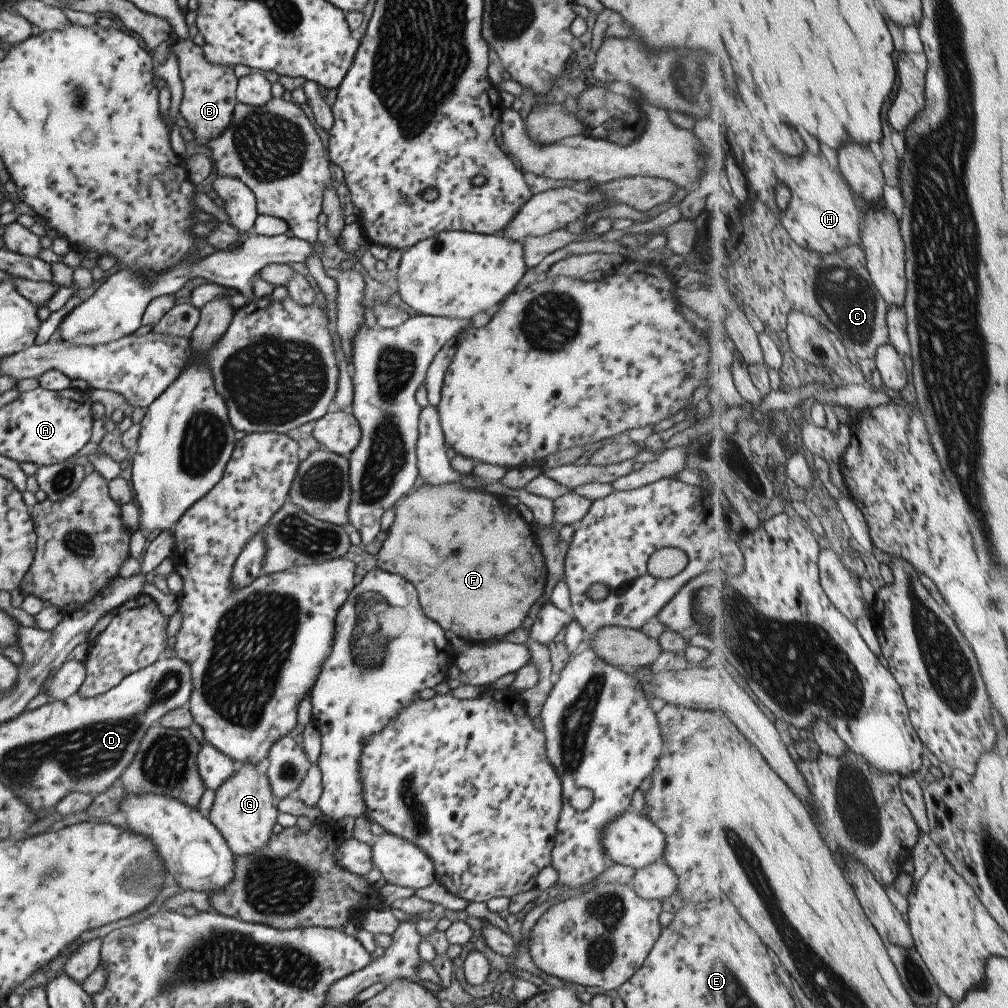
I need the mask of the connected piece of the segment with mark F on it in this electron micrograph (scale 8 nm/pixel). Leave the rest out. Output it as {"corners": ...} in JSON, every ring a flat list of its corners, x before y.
{"corners":[[458,482,422,485,398,501,394,511,396,520,377,554,377,569,400,572,416,588,424,614,444,630,452,630,456,636,464,638,468,644,488,644,510,634,544,594,547,567,531,526,515,507,499,496,490,496,480,489,462,489]]}

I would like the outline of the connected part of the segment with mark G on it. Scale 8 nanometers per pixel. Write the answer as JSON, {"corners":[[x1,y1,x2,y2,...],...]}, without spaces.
{"corners":[[244,763,221,788,216,791,212,809,207,813,210,823,222,834,234,856,252,855,262,851,273,836,279,811,265,772,258,772,257,765]]}

